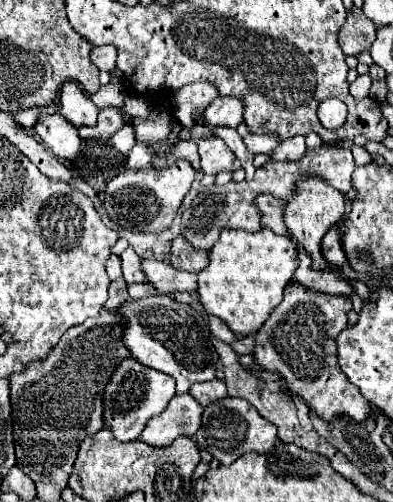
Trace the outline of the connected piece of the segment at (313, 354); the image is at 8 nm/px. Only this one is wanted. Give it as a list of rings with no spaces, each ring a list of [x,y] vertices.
[[[294,281],[286,287],[284,301],[272,311],[256,335],[256,361],[268,371],[282,373],[290,383],[290,391],[304,397],[308,407],[326,421],[340,415],[364,421],[370,411],[370,403],[362,397],[358,387],[346,379],[336,357],[336,337],[338,331],[346,327],[348,309],[352,309],[348,299],[312,293]]]

